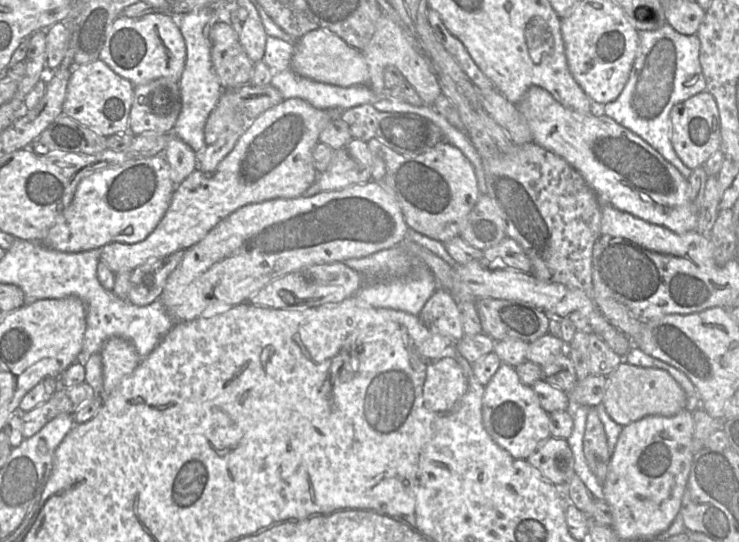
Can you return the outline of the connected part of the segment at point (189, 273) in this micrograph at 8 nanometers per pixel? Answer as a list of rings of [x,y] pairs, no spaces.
[[[370,180],[342,190],[321,191],[310,197],[277,198],[248,204],[216,225],[185,254],[169,275],[160,300],[174,322],[209,317],[225,307],[248,303],[248,299],[270,282],[304,267],[363,258],[407,240],[409,226],[393,195]]]

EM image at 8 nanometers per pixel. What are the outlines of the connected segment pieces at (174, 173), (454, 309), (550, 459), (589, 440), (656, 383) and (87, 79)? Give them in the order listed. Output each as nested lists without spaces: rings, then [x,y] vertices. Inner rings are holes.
[[[171,133],[162,155],[169,164],[170,178],[175,185],[179,185],[198,167],[197,153]]]
[[[441,286],[425,303],[419,317],[431,330],[439,332],[454,341],[460,341],[464,336],[458,303]]]
[[[550,436],[527,458],[541,476],[557,487],[565,487],[574,471],[574,457],[567,439]]]
[[[595,407],[588,410],[583,437],[583,454],[591,472],[604,484],[611,458],[604,426]]]
[[[622,361],[607,377],[603,405],[611,419],[624,427],[650,415],[674,416],[686,409],[686,393],[665,370],[634,366]]]
[[[100,59],[75,66],[67,84],[62,113],[106,138],[129,132],[129,114],[133,103],[134,87],[129,80],[117,75]]]

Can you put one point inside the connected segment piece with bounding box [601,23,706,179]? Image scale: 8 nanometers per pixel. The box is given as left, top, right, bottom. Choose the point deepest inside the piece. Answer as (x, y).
(666, 71)

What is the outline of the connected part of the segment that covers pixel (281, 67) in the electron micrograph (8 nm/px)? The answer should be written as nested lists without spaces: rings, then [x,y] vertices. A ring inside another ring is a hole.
[[[267,37],[262,62],[268,66],[272,74],[270,85],[280,92],[283,100],[298,98],[320,110],[347,110],[365,104],[374,105],[382,98],[390,98],[389,92],[387,95],[376,95],[368,86],[339,87],[302,77],[292,70],[291,61],[293,54],[293,44],[275,37]]]

